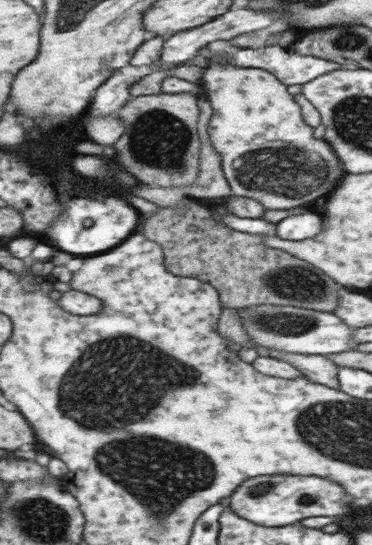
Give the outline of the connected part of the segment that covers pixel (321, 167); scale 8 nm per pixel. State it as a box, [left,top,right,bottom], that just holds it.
[201,63,346,210]

